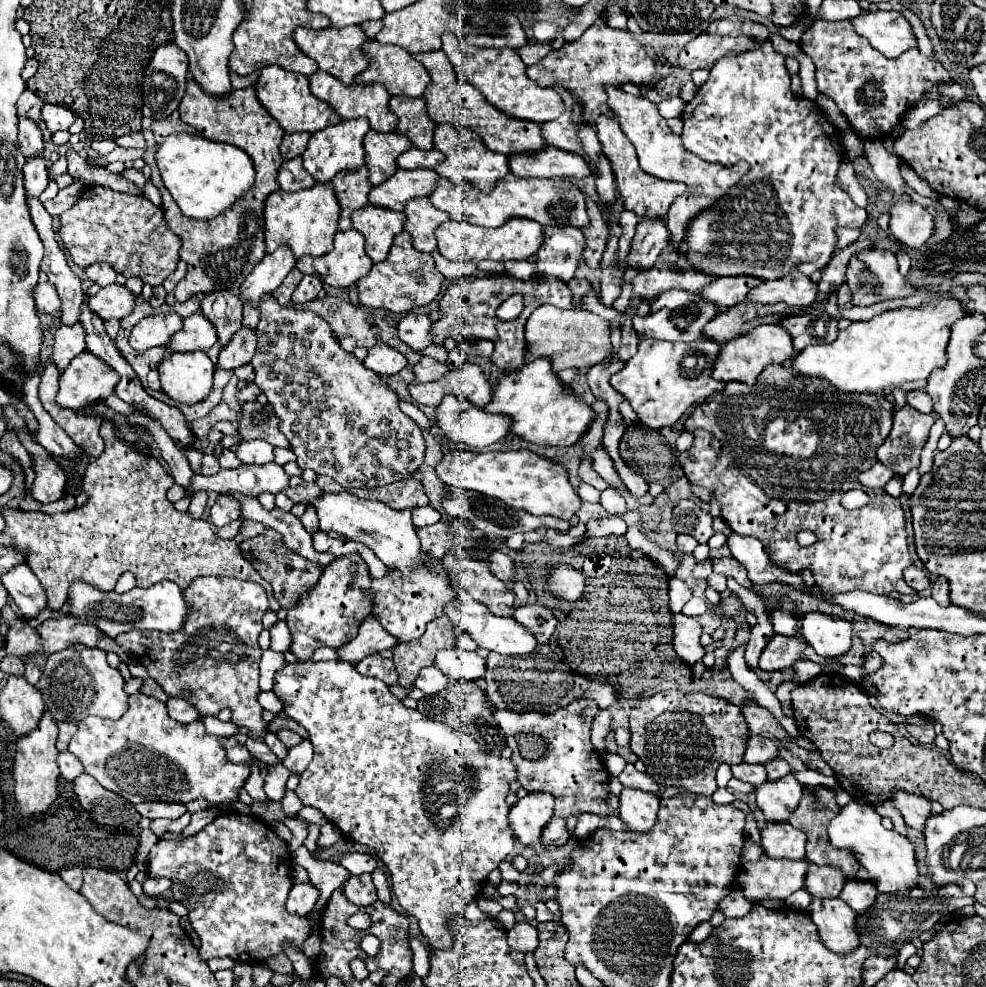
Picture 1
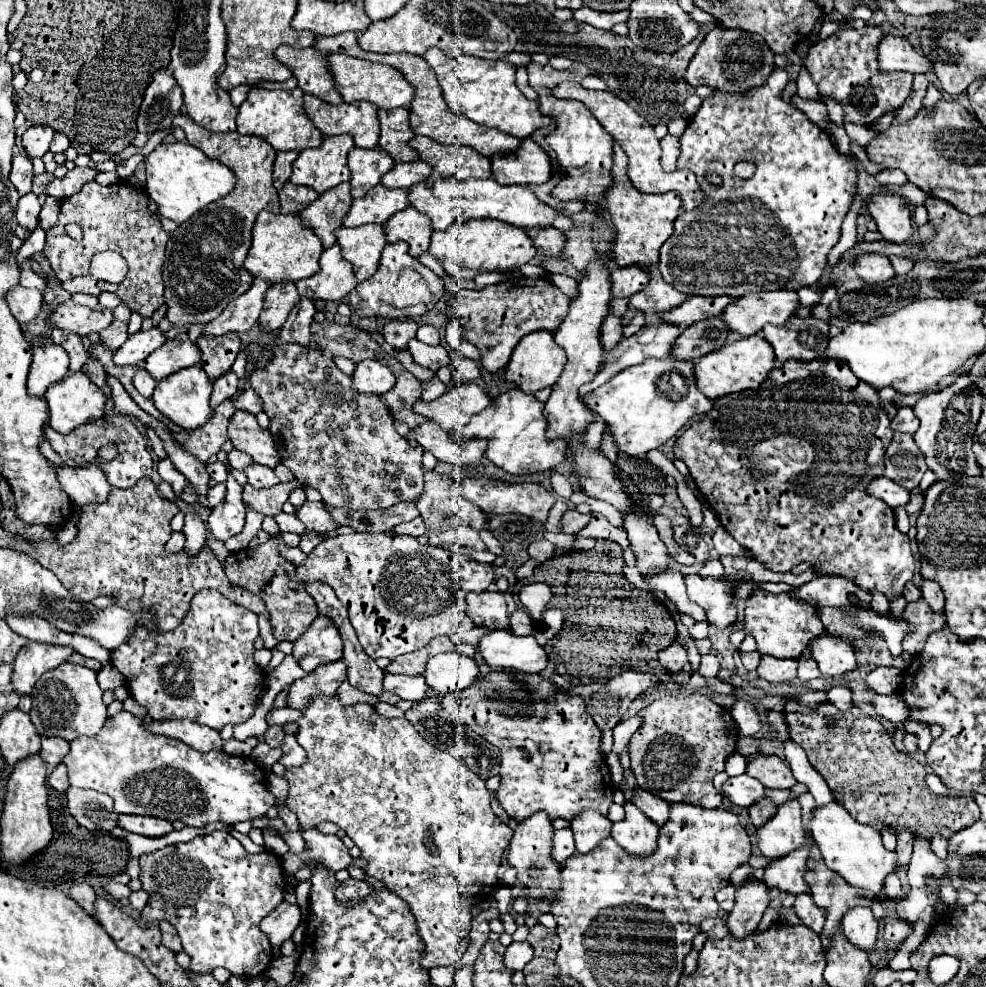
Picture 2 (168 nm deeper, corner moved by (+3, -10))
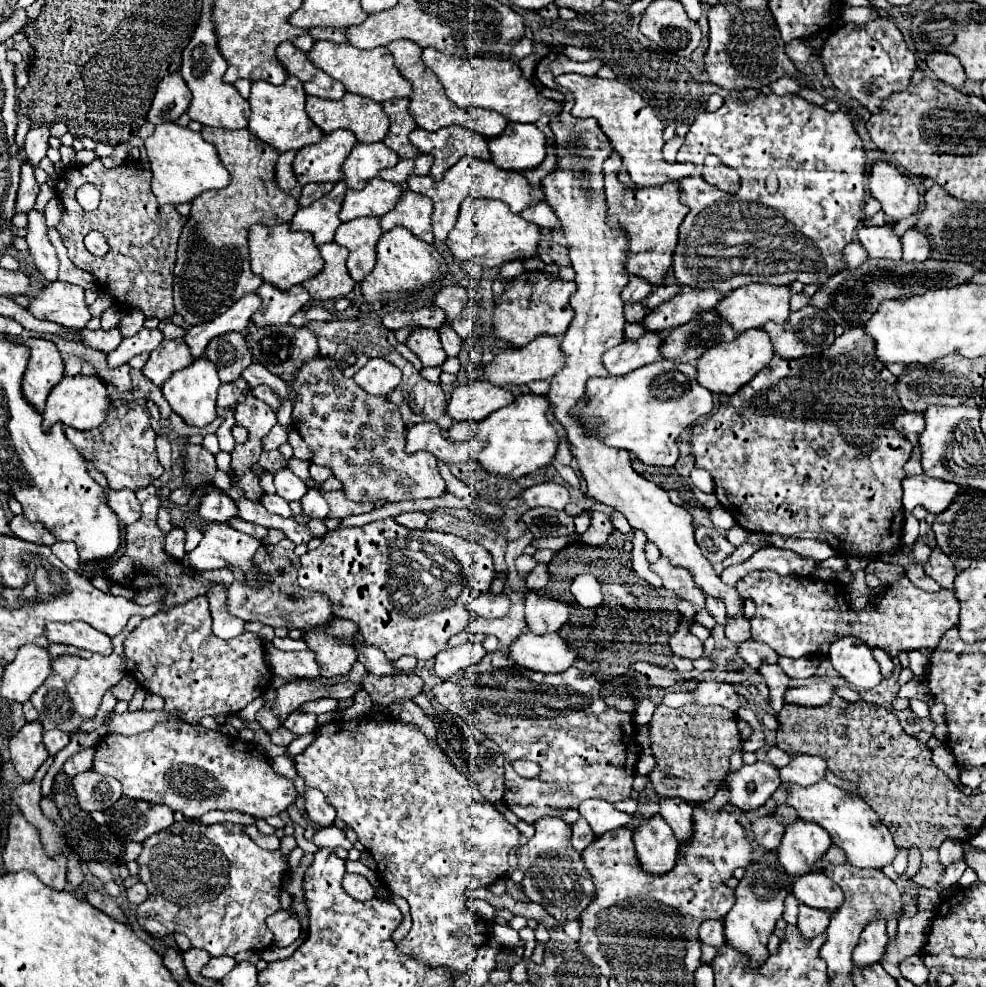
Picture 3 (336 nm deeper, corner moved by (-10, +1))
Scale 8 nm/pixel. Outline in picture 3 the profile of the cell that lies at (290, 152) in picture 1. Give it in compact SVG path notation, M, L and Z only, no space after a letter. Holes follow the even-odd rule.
M286 151L286 153L280 153L278 159L276 159L276 183L282 191L286 191L288 195L292 195L296 201L300 199L300 191L302 191L302 185L296 181L296 177L290 173L290 165L294 161L294 151Z

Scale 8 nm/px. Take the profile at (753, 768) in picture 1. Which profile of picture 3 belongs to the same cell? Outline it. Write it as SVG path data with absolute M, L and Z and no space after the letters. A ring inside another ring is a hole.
M766 761L742 765L738 771L730 771L720 783L730 791L730 805L752 811L762 807L780 785L778 769Z

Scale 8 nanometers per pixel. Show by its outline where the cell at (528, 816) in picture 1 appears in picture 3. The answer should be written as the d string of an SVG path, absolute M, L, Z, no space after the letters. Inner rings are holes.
M544 817L534 823L534 837L516 851L518 869L524 873L522 885L530 901L542 905L558 923L580 921L584 907L592 901L594 883L580 861L580 853L570 845L570 825L560 817Z

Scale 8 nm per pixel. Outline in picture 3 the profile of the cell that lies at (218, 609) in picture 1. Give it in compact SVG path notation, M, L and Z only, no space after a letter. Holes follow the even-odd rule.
M200 595L180 607L170 607L168 611L158 611L146 617L124 641L126 671L154 695L164 699L164 711L180 713L180 719L196 725L204 715L234 715L244 709L250 701L262 695L272 671L264 661L264 643L254 633L242 633L234 639L218 639L212 633L212 617L208 611L206 595Z

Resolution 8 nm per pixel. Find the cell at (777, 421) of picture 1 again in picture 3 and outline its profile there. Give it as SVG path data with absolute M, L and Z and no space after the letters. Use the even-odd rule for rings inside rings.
M846 329L840 337L834 339L834 343L820 355L802 357L794 361L786 361L782 357L774 357L764 371L760 371L746 387L742 387L736 395L722 399L720 409L698 423L692 429L692 455L696 457L696 467L702 467L712 473L714 477L714 493L722 507L734 517L734 521L752 533L780 533L780 535L792 535L792 537L808 537L826 541L836 555L840 557L870 557L878 559L884 553L896 553L900 551L900 537L902 537L902 523L904 523L904 507L902 507L902 479L904 475L904 463L912 455L912 443L898 435L898 431L892 427L892 421L900 413L900 399L896 395L896 377L886 369L886 365L876 359L874 343L868 333L858 329Z

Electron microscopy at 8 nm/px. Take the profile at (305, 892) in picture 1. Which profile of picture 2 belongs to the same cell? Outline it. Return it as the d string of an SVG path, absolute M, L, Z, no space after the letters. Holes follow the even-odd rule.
M281 902L271 914L267 914L267 918L263 918L259 928L269 936L273 946L281 946L287 938L291 938L293 930L299 926L299 920L301 920L299 906Z

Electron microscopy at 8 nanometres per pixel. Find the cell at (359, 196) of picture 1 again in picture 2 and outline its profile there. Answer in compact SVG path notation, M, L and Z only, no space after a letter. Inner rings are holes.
M345 182L323 192L311 206L307 206L307 210L301 212L303 222L307 222L307 226L315 230L325 248L337 242L335 230L343 224L351 202L351 184Z

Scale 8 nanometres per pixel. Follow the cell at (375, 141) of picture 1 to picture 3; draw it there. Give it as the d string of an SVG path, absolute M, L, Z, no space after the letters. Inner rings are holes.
M382 141L372 145L356 143L342 165L344 183L348 189L362 189L370 179L378 175L380 169L392 167L396 163L398 155L390 151Z

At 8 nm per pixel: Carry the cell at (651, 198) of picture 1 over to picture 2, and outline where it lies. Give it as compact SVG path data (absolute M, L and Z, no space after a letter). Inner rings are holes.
M613 142L613 184L607 188L605 194L605 206L609 210L611 222L617 230L615 236L615 246L613 246L613 256L617 266L629 266L629 264L639 264L643 268L649 268L659 260L659 248L661 244L673 234L673 222L679 216L681 208L681 198L677 192L667 192L667 194L643 194L631 186L631 180L627 178L627 154L623 154L623 148Z

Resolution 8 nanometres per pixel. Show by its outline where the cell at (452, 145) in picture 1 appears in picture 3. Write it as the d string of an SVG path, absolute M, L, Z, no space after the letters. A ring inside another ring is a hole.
M460 125L442 127L438 131L426 131L418 127L408 137L420 153L428 153L434 157L428 175L436 181L440 181L444 177L444 171L458 163L464 155L474 155L484 161L490 159L488 141L480 133L468 131Z

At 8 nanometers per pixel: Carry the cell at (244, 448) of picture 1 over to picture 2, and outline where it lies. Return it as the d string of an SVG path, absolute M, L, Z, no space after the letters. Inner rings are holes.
M257 462L249 464L245 468L245 474L247 474L247 480L251 486L255 488L269 488L269 486L275 486L279 482L275 482L275 472L269 468L269 466L259 466Z

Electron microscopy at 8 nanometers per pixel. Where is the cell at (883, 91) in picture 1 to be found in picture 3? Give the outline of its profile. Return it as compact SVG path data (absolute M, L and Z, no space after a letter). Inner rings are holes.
M878 17L866 25L846 23L826 39L820 57L830 83L838 91L856 99L870 113L880 113L880 105L886 97L904 91L916 69L916 55L904 43L894 21L886 17Z

